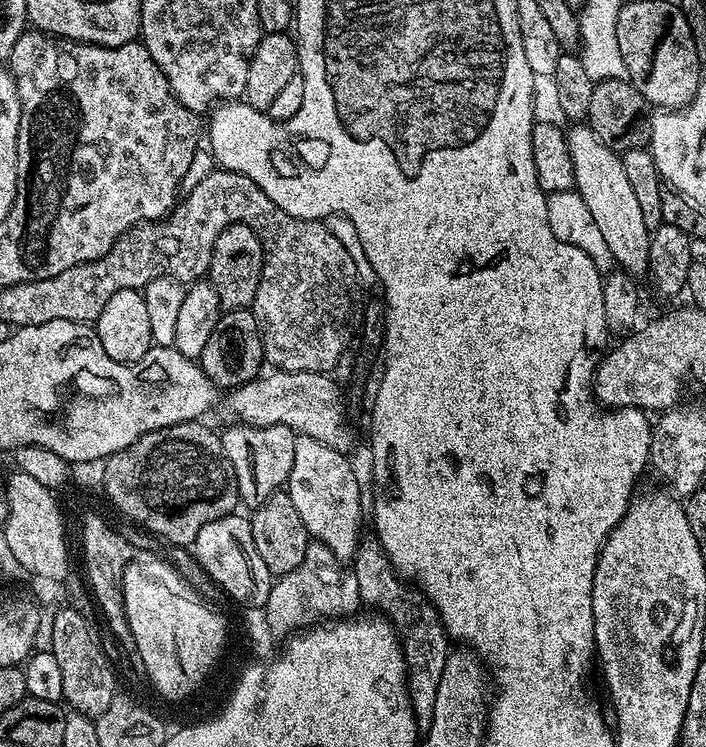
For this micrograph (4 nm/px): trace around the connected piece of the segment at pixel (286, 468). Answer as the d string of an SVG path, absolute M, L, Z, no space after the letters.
M239 422L233 428L220 432L222 450L226 450L226 458L230 466L234 466L234 478L238 482L238 494L241 501L259 501L274 492L281 491L290 478L290 466L294 466L294 442L297 433L286 426L254 426Z

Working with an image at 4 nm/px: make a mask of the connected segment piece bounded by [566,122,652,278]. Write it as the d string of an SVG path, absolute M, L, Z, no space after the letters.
M584 122L569 127L566 135L570 162L574 166L574 191L586 202L602 239L606 246L610 246L615 267L630 276L643 277L642 274L648 272L652 234L642 219L642 209L638 207L638 198L630 181L626 179L626 169L620 161L621 153L606 146L606 142L602 142L602 138L598 138L598 134L594 134L594 130Z

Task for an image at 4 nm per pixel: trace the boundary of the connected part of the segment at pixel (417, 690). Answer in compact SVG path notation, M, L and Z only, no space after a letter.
M375 538L361 539L355 556L350 561L353 574L358 578L358 590L361 601L365 605L376 608L377 613L383 614L388 623L396 631L396 637L400 640L400 648L404 651L404 667L408 673L408 697L412 703L412 715L416 717L417 725L426 730L432 721L434 714L434 694L438 690L438 682L442 678L442 670L448 661L450 651L450 637L444 631L444 624L436 612L434 605L429 602L419 588L403 579L399 572L392 567L390 558L384 553L384 547Z

